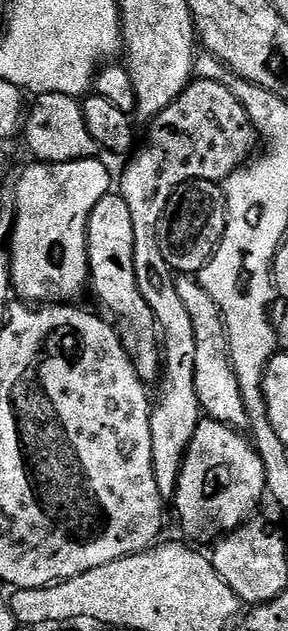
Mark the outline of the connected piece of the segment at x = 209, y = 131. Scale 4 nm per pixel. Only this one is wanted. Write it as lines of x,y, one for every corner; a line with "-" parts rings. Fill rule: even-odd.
197,77
189,82
186,89
166,109
151,119
149,126
152,127
148,130
148,139
145,140
144,147
140,151
137,149
127,159
128,167
125,168
124,175
121,178
119,175
118,178
118,192
130,207
130,220
134,223
134,276
138,280
138,292
142,292
142,300
150,304
159,333
162,335
162,377
158,382
160,395
157,398
155,395
154,398
150,432
154,452
154,476
158,480
160,496
165,500
175,495
180,469
190,440
200,423
202,411
198,392
194,388
194,324
190,324
190,312
186,312
186,304
182,304
182,296
178,296
177,275
172,266
166,264
166,256
162,256
160,221
166,212
170,196
179,186
194,180
223,183
225,178
245,165
258,150
258,135
246,108
232,95
231,89
220,89
211,78

